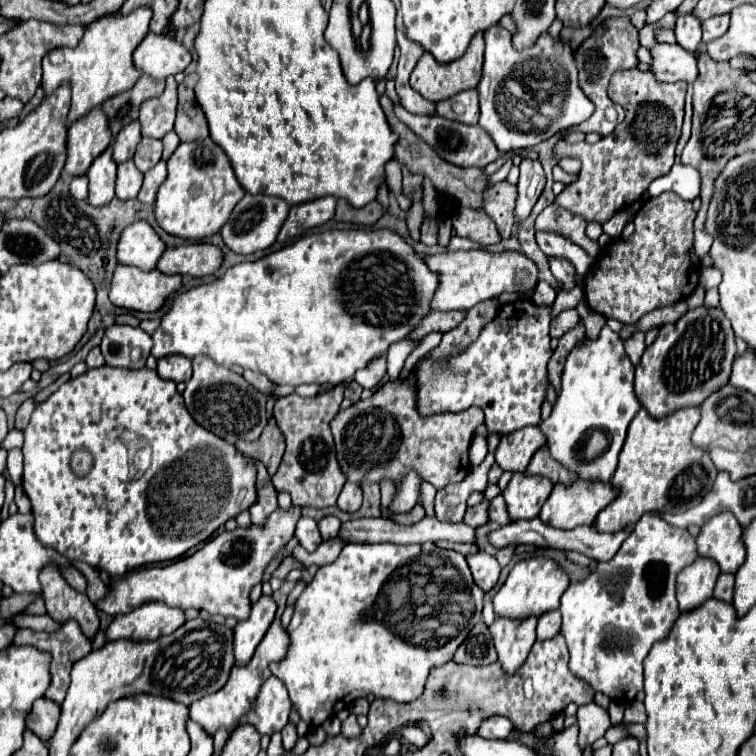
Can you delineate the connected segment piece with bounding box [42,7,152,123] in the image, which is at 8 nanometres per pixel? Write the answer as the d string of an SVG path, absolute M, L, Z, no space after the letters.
M138 7L130 11L128 15L110 15L110 17L100 17L94 23L88 25L84 31L84 37L74 49L60 47L50 51L44 61L42 61L42 89L46 95L54 93L56 87L70 79L72 81L72 105L70 105L70 115L68 123L74 119L84 117L92 109L100 107L108 97L114 97L126 89L130 89L138 77L142 75L132 59L134 49L140 45L140 41L148 33L148 25L152 19L152 9L150 7Z

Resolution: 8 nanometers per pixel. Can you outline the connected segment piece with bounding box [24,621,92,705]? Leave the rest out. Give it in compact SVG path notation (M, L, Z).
M66 621L60 629L48 633L48 631L30 631L26 629L26 641L24 645L32 645L40 651L46 651L52 655L50 661L50 687L46 689L46 699L62 705L68 685L70 685L70 669L72 665L86 657L92 651L90 639L86 639L76 621Z

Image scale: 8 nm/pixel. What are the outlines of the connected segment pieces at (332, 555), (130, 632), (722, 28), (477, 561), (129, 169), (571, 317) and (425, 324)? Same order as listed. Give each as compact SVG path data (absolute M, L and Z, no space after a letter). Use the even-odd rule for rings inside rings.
M336 537L336 539L330 539L330 541L322 541L322 545L314 551L314 553L306 553L306 549L302 549L300 545L298 547L294 547L294 551L292 551L292 557L294 559L298 559L300 563L304 563L306 567L310 567L310 565L326 565L326 563L332 563L332 561L336 561L336 557L340 555L340 551L342 551L342 547L346 545L348 541L346 539L340 539L340 537Z
M146 603L130 613L116 615L106 635L108 635L108 641L116 641L116 639L152 641L162 635L174 633L184 621L186 621L184 609L168 607L162 603Z
M722 15L722 17L712 17L708 21L702 23L702 33L704 33L704 43L712 41L712 39L718 39L726 33L728 29L728 21L730 21L730 15Z
M478 551L474 555L468 555L466 561L470 565L470 571L472 571L472 577L474 577L476 585L482 591L490 591L496 585L498 575L500 575L498 561L492 555L484 553L484 551Z
M126 161L118 165L118 177L116 177L116 197L120 201L134 199L142 187L142 173L138 173L134 161Z
M570 309L570 311L562 311L558 313L554 319L552 319L552 325L550 325L550 337L556 337L560 339L568 329L576 327L580 321L576 309Z
M428 313L420 321L420 325L408 335L408 339L410 341L422 341L428 333L434 333L434 331L446 333L446 331L458 327L462 317L464 317L464 313Z

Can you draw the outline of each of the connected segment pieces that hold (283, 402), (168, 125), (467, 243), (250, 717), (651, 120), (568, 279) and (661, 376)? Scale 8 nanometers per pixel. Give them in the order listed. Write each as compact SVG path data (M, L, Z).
M336 385L316 397L300 397L296 393L276 399L274 417L286 437L286 453L272 477L276 491L286 491L292 497L294 507L332 507L342 491L346 477L338 465L334 439L330 433L330 421L340 411L344 399L344 385Z
M168 77L164 93L142 103L138 117L142 125L142 137L162 139L166 133L174 129L174 117L176 117L176 81L174 77Z
M454 235L448 249L452 249L452 251L472 251L472 249L482 249L482 245L474 243L474 241L470 241L470 239L460 239L460 237Z
M270 677L262 683L254 707L238 719L236 727L252 725L260 735L272 735L274 731L282 731L286 727L288 715L290 699L286 687L276 677Z
M618 71L610 79L608 97L624 107L626 119L614 129L612 135L602 137L598 143L566 143L558 141L554 153L560 157L576 157L582 161L580 177L576 183L568 185L556 199L554 205L564 207L572 213L582 215L588 223L604 223L614 213L630 207L648 185L666 175L674 165L674 147L680 137L684 119L684 97L686 83L658 85L650 71Z
M550 257L550 271L556 277L556 281L564 285L564 289L572 289L574 287L576 269L574 269L574 265L570 261L566 261L562 257Z
M706 305L690 309L676 323L664 325L654 343L644 351L642 361L636 367L636 397L652 417L666 417L682 407L702 405L706 397L728 383L734 357L736 337L730 327L730 319L722 313L722 309Z

